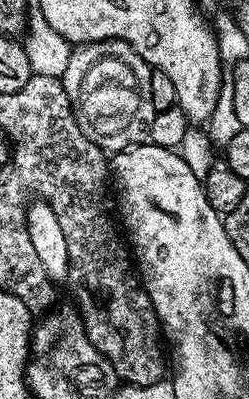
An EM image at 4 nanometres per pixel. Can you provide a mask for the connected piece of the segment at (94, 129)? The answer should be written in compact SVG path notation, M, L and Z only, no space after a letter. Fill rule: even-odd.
M108 39L74 46L63 82L73 101L77 124L102 151L107 153L107 145L103 144L111 139L129 139L136 145L148 136L155 114L151 103L147 103L151 101L151 70L143 68L130 43ZM89 59L101 60L89 67Z

